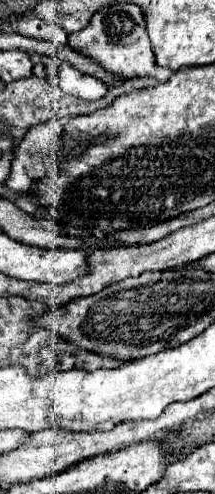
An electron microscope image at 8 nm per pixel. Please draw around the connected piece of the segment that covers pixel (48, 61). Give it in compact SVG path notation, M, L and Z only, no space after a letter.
M41 57L41 61L45 63L45 69L47 69L47 79L51 79L53 81L53 85L57 85L59 83L59 77L57 77L57 67L59 67L59 63L57 63L57 59L53 59L53 57Z

